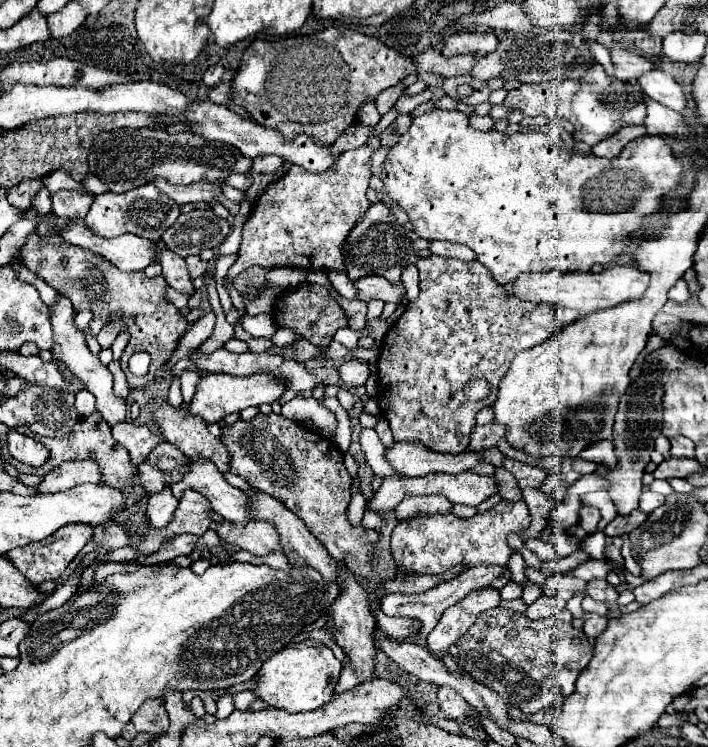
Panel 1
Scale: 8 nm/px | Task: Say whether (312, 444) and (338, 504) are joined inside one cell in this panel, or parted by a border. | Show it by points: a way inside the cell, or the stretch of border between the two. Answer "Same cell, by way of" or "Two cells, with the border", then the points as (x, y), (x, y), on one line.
Same cell, by way of (313, 492)

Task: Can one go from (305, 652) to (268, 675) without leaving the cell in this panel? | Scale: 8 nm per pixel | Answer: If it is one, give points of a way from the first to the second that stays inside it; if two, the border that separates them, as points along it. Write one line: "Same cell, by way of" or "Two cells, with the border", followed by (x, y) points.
Same cell, by way of (280, 661)

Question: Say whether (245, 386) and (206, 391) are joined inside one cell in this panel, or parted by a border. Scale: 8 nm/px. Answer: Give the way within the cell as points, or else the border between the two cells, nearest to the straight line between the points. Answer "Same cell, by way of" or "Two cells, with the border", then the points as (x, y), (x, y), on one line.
Same cell, by way of (225, 391)

